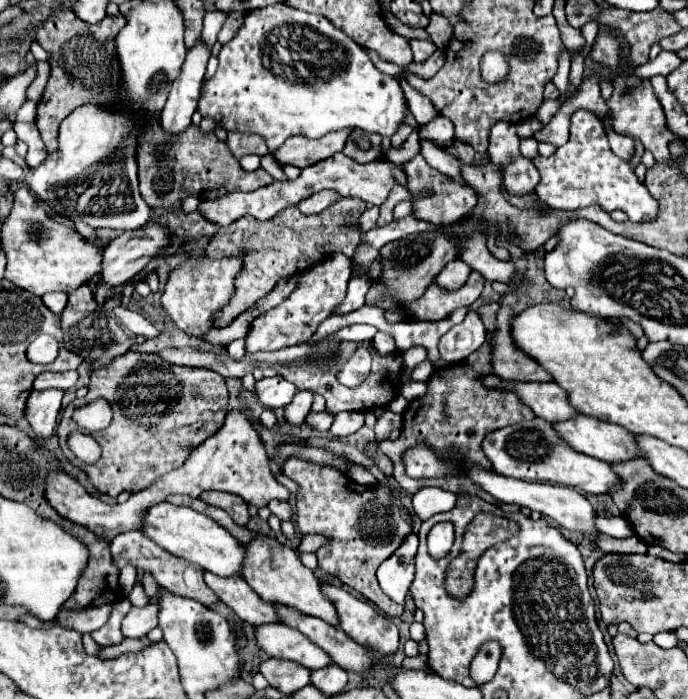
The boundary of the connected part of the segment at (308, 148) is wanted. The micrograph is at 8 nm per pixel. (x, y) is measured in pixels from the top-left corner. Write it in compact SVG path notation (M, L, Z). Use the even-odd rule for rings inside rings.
M349 129L345 131L333 131L327 133L321 139L307 139L307 137L289 137L285 141L285 145L281 145L281 149L277 149L277 153L273 153L273 159L279 165L295 165L299 169L305 169L321 159L331 157L333 153L341 151L347 137L349 137Z

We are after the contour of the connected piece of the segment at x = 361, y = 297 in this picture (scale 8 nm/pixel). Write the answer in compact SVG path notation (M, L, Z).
M351 277L345 301L341 301L341 305L337 305L337 311L333 311L333 313L345 315L345 313L351 313L351 311L357 311L359 307L363 307L369 287L371 287L371 281L367 277Z

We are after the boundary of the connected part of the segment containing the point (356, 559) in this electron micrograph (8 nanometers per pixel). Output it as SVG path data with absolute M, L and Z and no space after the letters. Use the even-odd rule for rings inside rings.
M289 459L283 467L283 473L299 485L297 491L297 529L299 533L323 535L329 539L327 545L315 551L319 559L319 567L347 587L355 589L371 603L375 603L385 615L399 617L403 607L385 597L381 591L375 571L377 567L389 559L397 545L411 533L413 521L409 511L403 507L399 499L391 495L391 489L385 485L365 487L351 481L347 475L337 473L337 469L329 469L327 465L313 465L311 461Z

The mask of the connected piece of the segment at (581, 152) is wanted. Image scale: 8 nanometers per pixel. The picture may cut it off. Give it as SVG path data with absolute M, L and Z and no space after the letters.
M593 111L573 113L569 141L551 157L537 155L533 163L541 173L541 181L535 193L545 205L553 209L581 209L595 203L601 205L607 213L611 213L613 209L621 209L635 223L657 219L657 201L649 195L647 187L637 181L629 161L619 159L609 149L603 123Z

